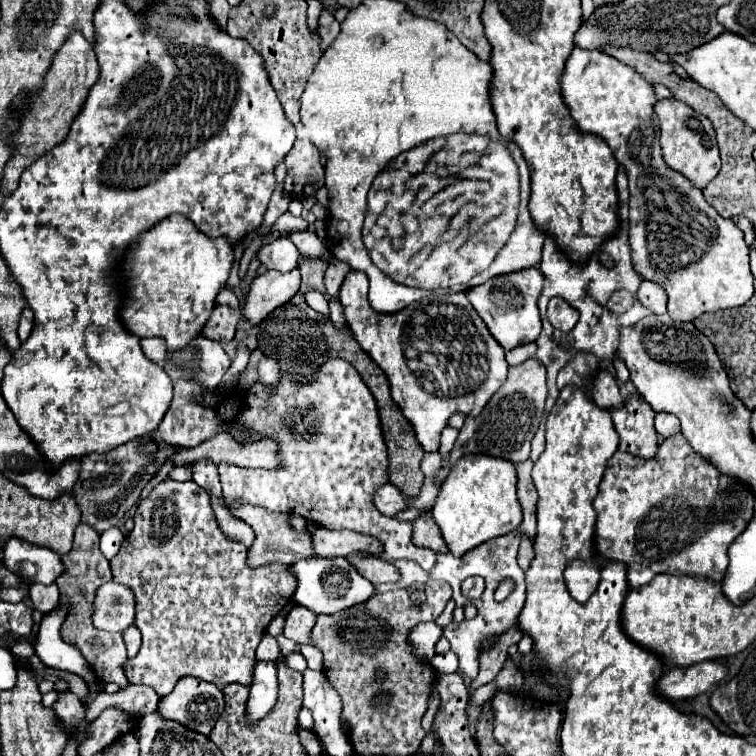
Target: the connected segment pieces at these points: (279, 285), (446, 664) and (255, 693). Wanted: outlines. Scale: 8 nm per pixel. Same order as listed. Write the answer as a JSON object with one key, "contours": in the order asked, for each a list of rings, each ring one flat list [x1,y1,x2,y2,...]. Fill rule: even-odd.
{"contours":[[[267,270,251,282,249,294,245,298,243,318,251,324,259,324,269,312,289,302,299,292,301,274,295,272,275,272]],[[451,650,443,654,436,654,431,660,431,665,439,673,450,674,458,669,458,657]],[[257,662,251,694,247,702,247,716,251,720,263,718,277,700,277,668,275,662]]]}

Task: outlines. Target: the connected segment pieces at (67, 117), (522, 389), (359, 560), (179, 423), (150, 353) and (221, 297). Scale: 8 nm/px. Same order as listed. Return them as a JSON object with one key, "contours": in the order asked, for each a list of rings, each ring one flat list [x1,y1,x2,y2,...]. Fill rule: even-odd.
{"contours":[[[71,32,67,42,53,58,53,64,45,76,43,92,37,96,37,100,27,100,27,108,19,108,19,112,25,116,21,116,21,128,13,140,15,152,3,174,3,192,7,196,17,188,19,176,27,166,31,166,39,156,43,156,57,144,61,144,61,140,67,136,67,130,71,128,71,122,83,106,83,98,87,98,87,92,91,90,97,78,99,66,93,46,79,32]],[[527,358,523,364,509,368,505,384,499,388,499,392,495,392,495,396,491,396,487,408,483,408,479,416,465,420,465,426,461,428,455,448,449,456,451,464,455,464,465,454,487,454,495,458,505,458,513,464,529,458,531,440,539,428,545,408,545,388,529,390,529,372,545,372,545,368,535,358]],[[353,554,347,558,351,562,351,566,369,582,379,584,379,582,397,582,399,580,399,572,385,560,377,560,375,556,359,556]],[[177,380,177,382,173,382,173,386,175,386,175,398,173,398,173,404,171,404,171,408,167,410,167,414,163,416,163,420,161,420,161,424,159,424,159,438,165,442,167,440,167,444,175,444,175,446,185,446,185,448,189,448,191,444,195,446,195,444,201,444,203,440,207,440,209,436,213,436,213,434,219,434,225,426,223,426,223,422,217,418,217,410,213,410,213,408,205,408,205,406,201,406,201,404,197,404,195,400,193,400,193,396,199,396,205,388,201,388,197,382,193,382,193,380]],[[143,338,141,348,143,348,143,354,147,358,151,358,153,362,165,362,167,350,165,350,165,342,161,338]],[[225,284,219,294,217,294,217,304,227,304,231,308,239,308,239,298,235,296,235,292,229,288,229,284]]]}

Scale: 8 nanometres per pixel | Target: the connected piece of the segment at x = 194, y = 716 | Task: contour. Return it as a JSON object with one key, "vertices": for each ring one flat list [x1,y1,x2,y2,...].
{"vertices":[[187,676,187,678,181,678,177,682,177,688,169,696,161,698,157,710,165,720,175,720,189,730,195,730,203,736,209,736,211,728,215,726,215,722,219,720,219,716,225,710,225,702,223,702,223,692,217,686]]}

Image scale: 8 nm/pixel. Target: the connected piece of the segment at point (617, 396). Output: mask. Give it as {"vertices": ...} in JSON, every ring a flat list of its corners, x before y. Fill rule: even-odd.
{"vertices":[[599,368,599,376,595,376,595,384,591,384,591,392,595,392,595,404,605,410,621,408,625,404,615,376,611,376,605,368]]}

